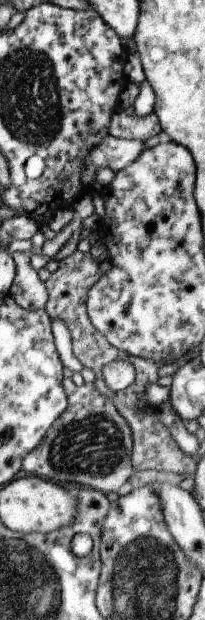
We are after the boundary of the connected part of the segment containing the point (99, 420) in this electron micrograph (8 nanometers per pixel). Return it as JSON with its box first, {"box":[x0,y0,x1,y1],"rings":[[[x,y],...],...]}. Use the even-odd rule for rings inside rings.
{"box":[21,378,135,496],"rings":[[[66,378],[62,384],[67,397],[66,409],[54,420],[40,443],[22,460],[21,470],[54,483],[76,482],[99,491],[104,496],[117,492],[135,470],[131,464],[131,433],[127,423],[120,417],[112,402],[96,390],[93,383],[75,386],[71,378]]]}

